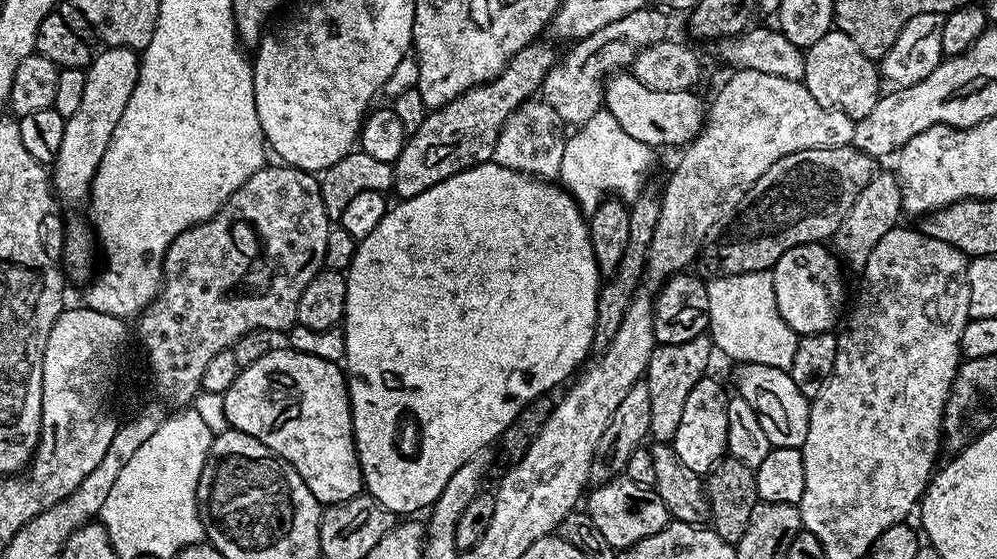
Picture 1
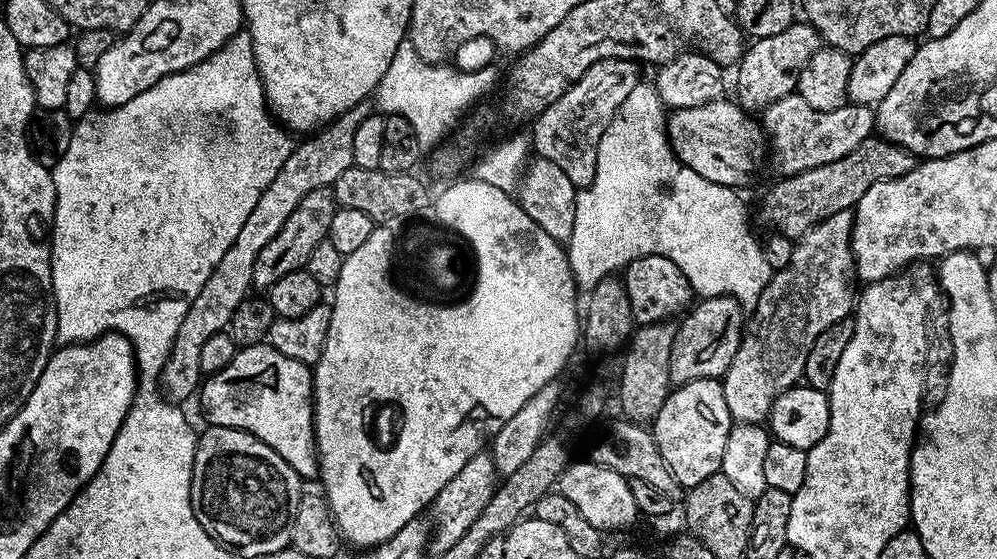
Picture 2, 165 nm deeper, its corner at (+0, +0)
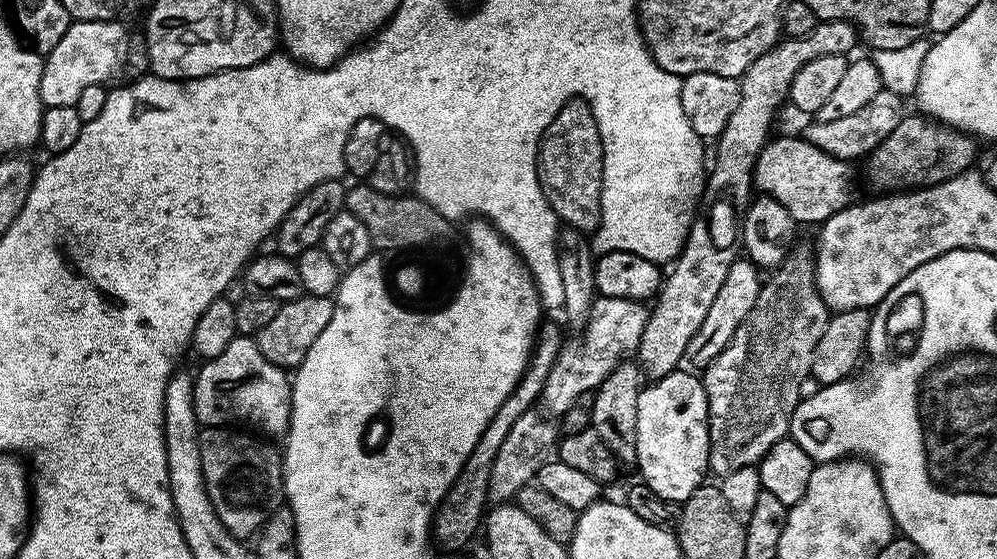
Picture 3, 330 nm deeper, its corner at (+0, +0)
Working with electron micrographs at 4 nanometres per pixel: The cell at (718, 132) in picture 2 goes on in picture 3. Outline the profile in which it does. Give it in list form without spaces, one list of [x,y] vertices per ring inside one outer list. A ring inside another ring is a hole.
[[[796,136],[769,139],[760,152],[754,184],[763,195],[773,196],[796,219],[797,225],[819,226],[833,214],[853,203],[852,172],[849,161],[839,160],[810,141]],[[797,136],[797,137],[796,137]]]

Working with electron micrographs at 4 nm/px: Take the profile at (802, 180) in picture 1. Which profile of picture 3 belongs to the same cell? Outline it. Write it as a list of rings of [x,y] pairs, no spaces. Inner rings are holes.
[[[905,114],[902,122],[898,122],[898,127],[893,133],[868,153],[866,163],[868,163],[868,180],[876,190],[911,190],[917,186],[927,186],[946,182],[958,174],[969,171],[976,160],[977,141],[969,136],[967,132],[959,132],[956,128],[950,128],[946,124],[940,123],[939,120],[932,119],[931,116],[923,114]]]

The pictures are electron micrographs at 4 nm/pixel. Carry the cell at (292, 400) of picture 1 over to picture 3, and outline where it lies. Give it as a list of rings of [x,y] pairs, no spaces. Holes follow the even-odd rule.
[[[238,334],[218,358],[199,366],[200,373],[194,376],[194,410],[201,425],[224,426],[232,422],[228,420],[237,420],[265,432],[260,433],[265,437],[287,437],[292,417],[292,380],[285,369],[264,357],[252,336]]]

